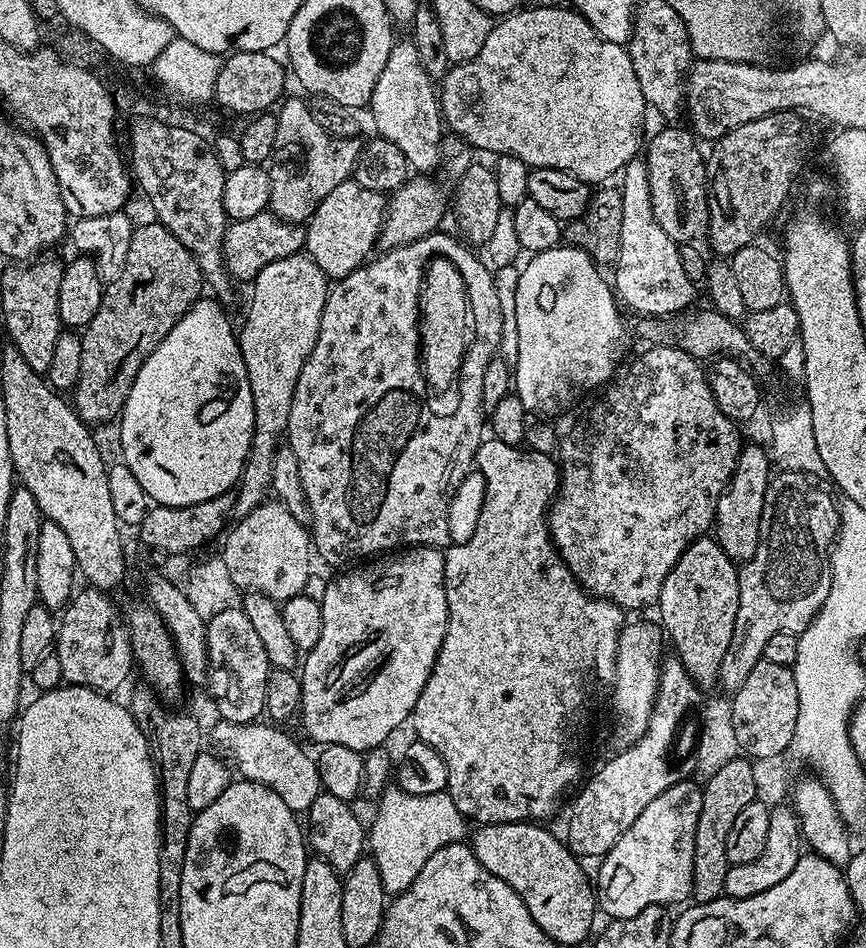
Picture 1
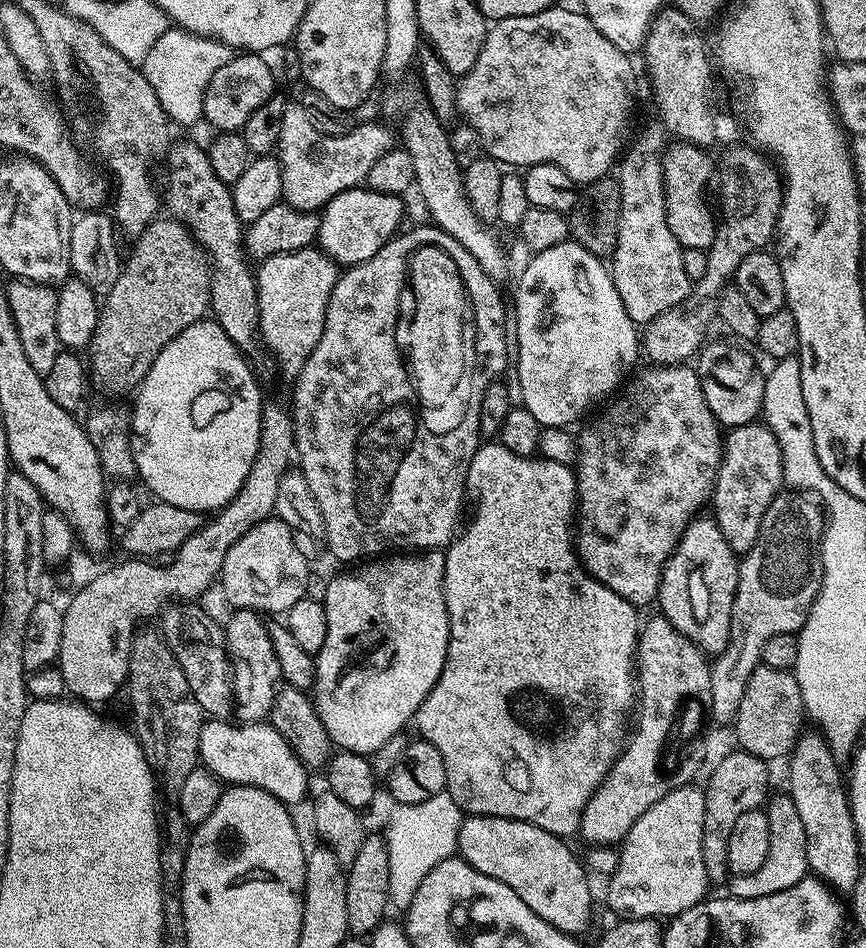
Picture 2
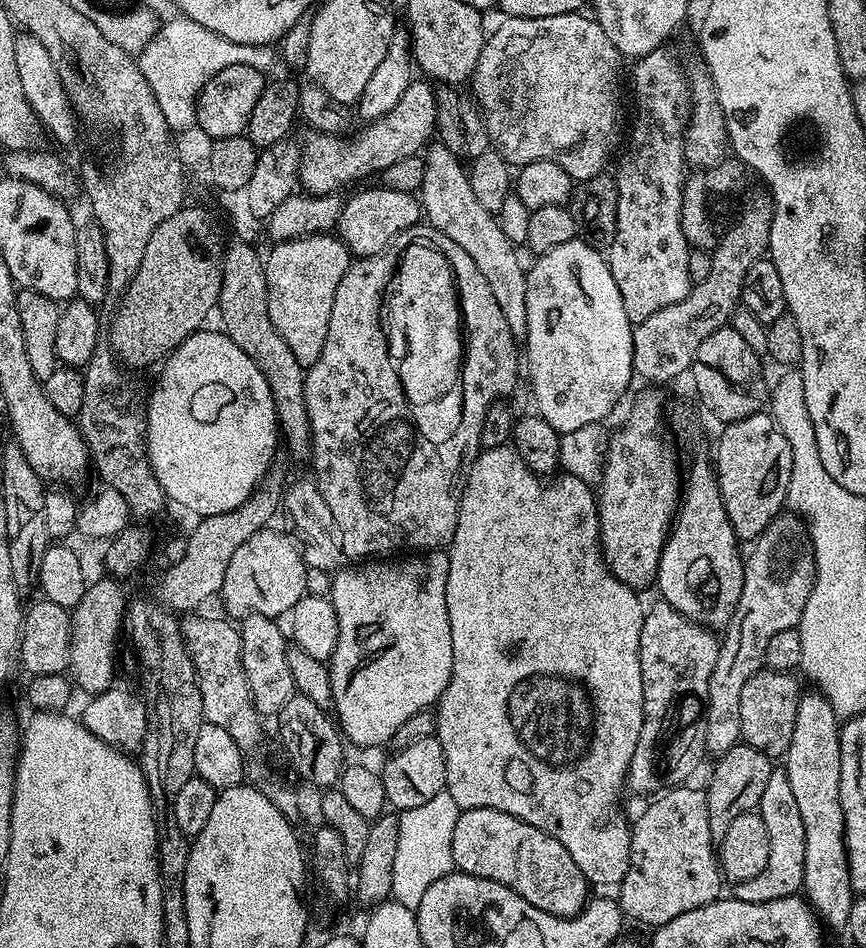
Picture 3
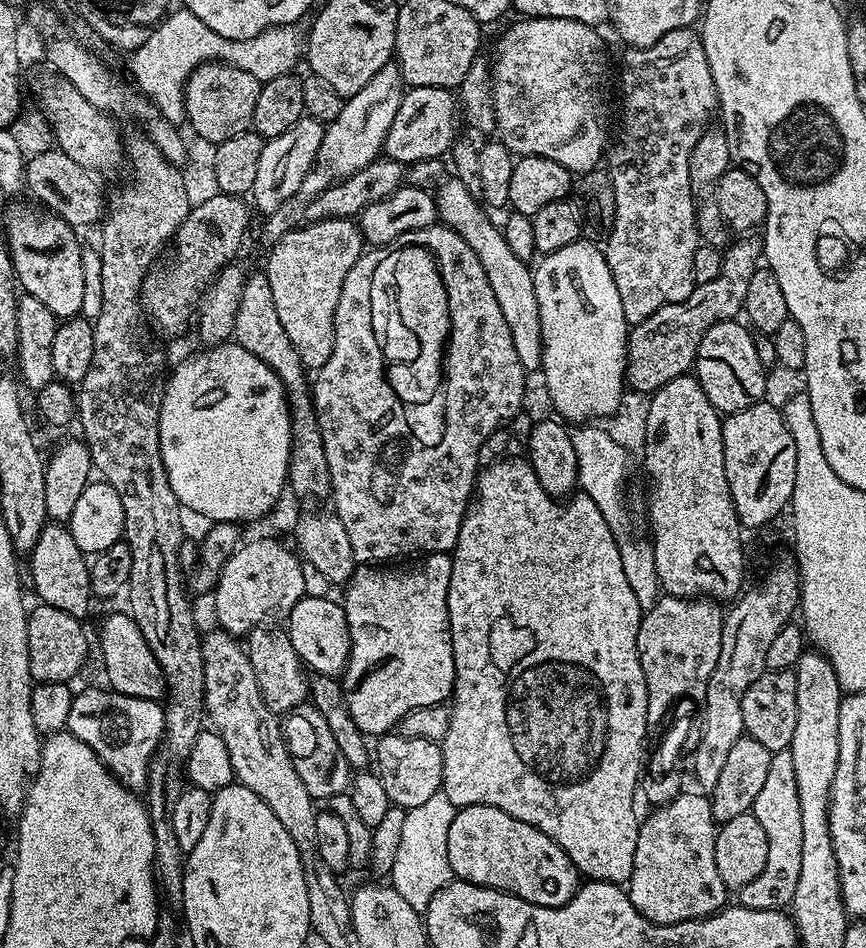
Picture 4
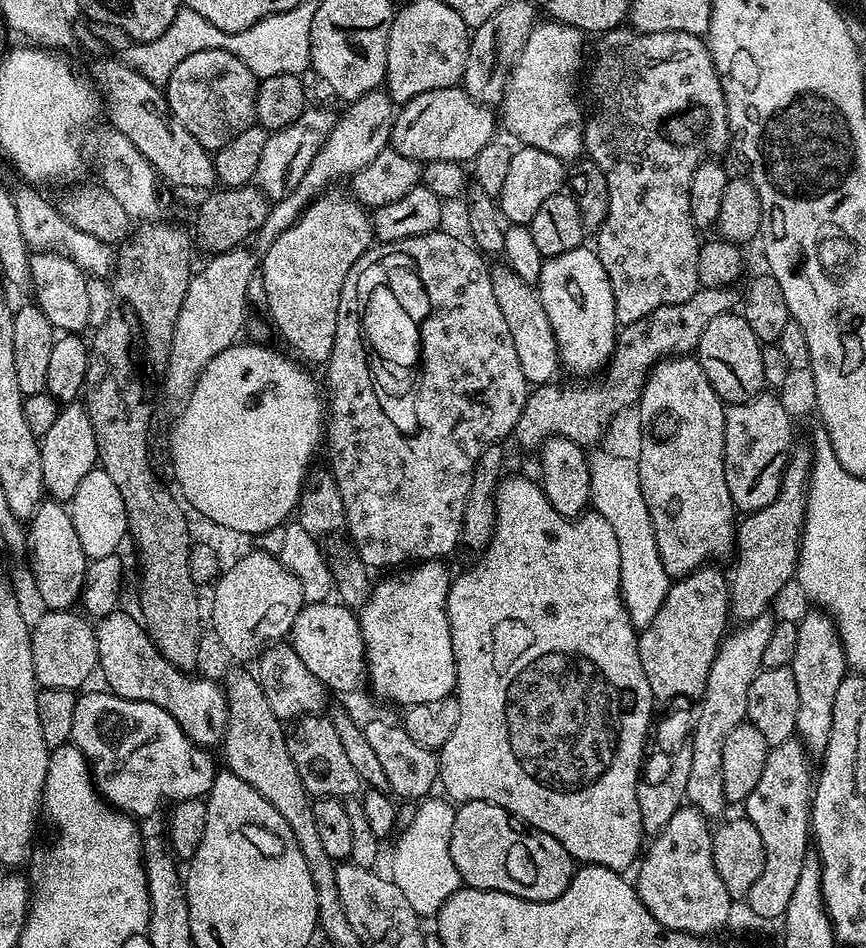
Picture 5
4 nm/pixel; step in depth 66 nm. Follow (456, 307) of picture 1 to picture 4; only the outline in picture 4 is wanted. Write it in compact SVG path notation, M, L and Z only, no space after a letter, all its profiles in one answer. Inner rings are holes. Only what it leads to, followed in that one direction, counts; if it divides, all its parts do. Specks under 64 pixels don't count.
M408 249L401 252L396 263L396 283L399 285L400 312L408 326L420 336L421 351L418 360L410 363L393 363L386 370L391 389L403 403L408 400L424 400L435 391L438 376L438 356L440 344L444 339L445 325L445 296L444 289L437 280L435 268L428 259L427 253L419 249Z

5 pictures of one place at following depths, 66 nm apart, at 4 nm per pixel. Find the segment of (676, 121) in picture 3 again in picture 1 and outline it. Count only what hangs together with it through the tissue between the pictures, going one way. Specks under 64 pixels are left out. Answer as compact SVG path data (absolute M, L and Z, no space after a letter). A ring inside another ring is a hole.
M643 159L631 160L622 170L624 184L620 188L622 198L622 250L618 254L614 271L614 292L627 308L633 308L644 318L668 318L675 312L683 313L693 307L697 285L682 270L682 258L678 245L658 226L654 218L656 203L650 198L648 166Z

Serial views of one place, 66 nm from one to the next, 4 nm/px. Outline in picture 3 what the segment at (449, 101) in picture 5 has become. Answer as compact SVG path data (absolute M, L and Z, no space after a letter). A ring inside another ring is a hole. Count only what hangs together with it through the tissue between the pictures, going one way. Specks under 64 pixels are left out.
M424 78L413 79L412 84L406 86L406 94L402 94L398 106L394 106L394 110L390 110L390 114L365 123L363 127L364 129L353 140L340 140L344 138L326 132L309 131L307 133L308 137L300 144L300 174L298 177L299 187L305 193L313 196L339 193L343 184L352 184L355 180L370 175L371 172L383 173L385 168L389 168L399 159L423 153L438 132L436 94L433 85Z

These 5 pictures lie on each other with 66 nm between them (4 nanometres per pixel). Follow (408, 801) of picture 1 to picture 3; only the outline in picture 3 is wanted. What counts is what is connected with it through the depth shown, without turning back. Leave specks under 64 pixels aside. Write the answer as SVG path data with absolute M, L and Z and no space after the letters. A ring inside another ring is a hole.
M447 790L434 794L426 806L414 806L414 810L400 812L396 822L396 849L394 850L394 886L391 899L415 910L422 902L426 890L438 878L453 871L452 843L454 822L458 822L461 808L450 798Z

